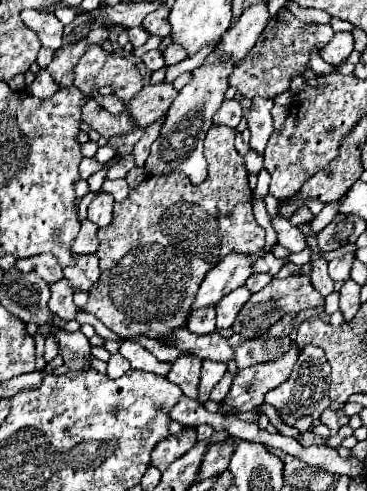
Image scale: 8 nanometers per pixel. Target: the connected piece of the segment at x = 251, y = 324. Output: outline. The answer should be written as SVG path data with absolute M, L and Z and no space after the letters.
M289 275L287 279L273 279L273 283L269 283L267 287L263 287L261 291L251 295L251 299L239 311L231 329L245 339L257 339L257 337L267 335L267 331L277 321L281 321L283 315L299 313L299 311L305 311L305 309L317 309L321 303L323 303L323 297L311 285L309 275Z

